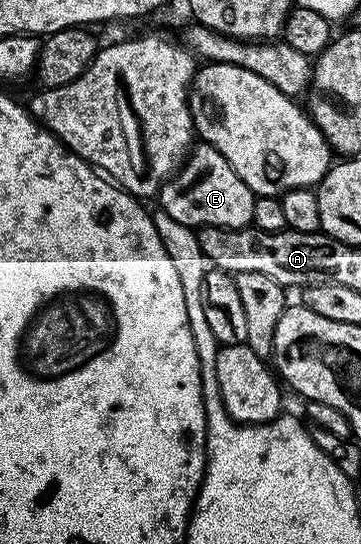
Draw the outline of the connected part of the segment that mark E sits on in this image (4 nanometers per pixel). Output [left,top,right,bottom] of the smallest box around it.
[158,142,256,230]

